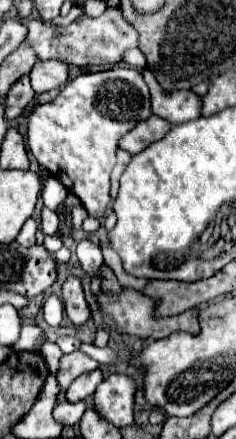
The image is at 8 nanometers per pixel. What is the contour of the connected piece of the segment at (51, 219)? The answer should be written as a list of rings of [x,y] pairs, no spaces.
[[[47,207],[41,209],[41,229],[44,235],[54,235],[58,231],[59,219],[56,212]]]

